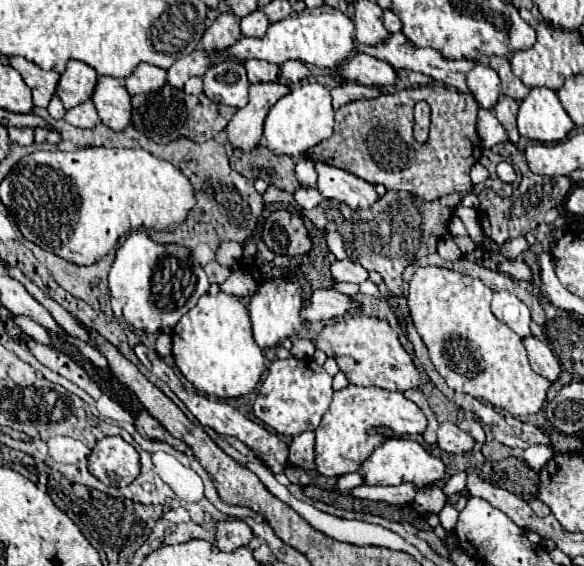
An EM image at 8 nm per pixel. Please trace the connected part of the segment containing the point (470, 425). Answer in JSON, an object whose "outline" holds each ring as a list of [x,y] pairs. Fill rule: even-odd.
{"outline":[[[466,419],[466,421],[462,421],[458,427],[460,427],[462,431],[466,431],[474,441],[478,441],[478,443],[484,443],[484,441],[486,441],[484,429],[482,429],[482,425],[480,425],[478,421],[474,421],[474,419]]]}

